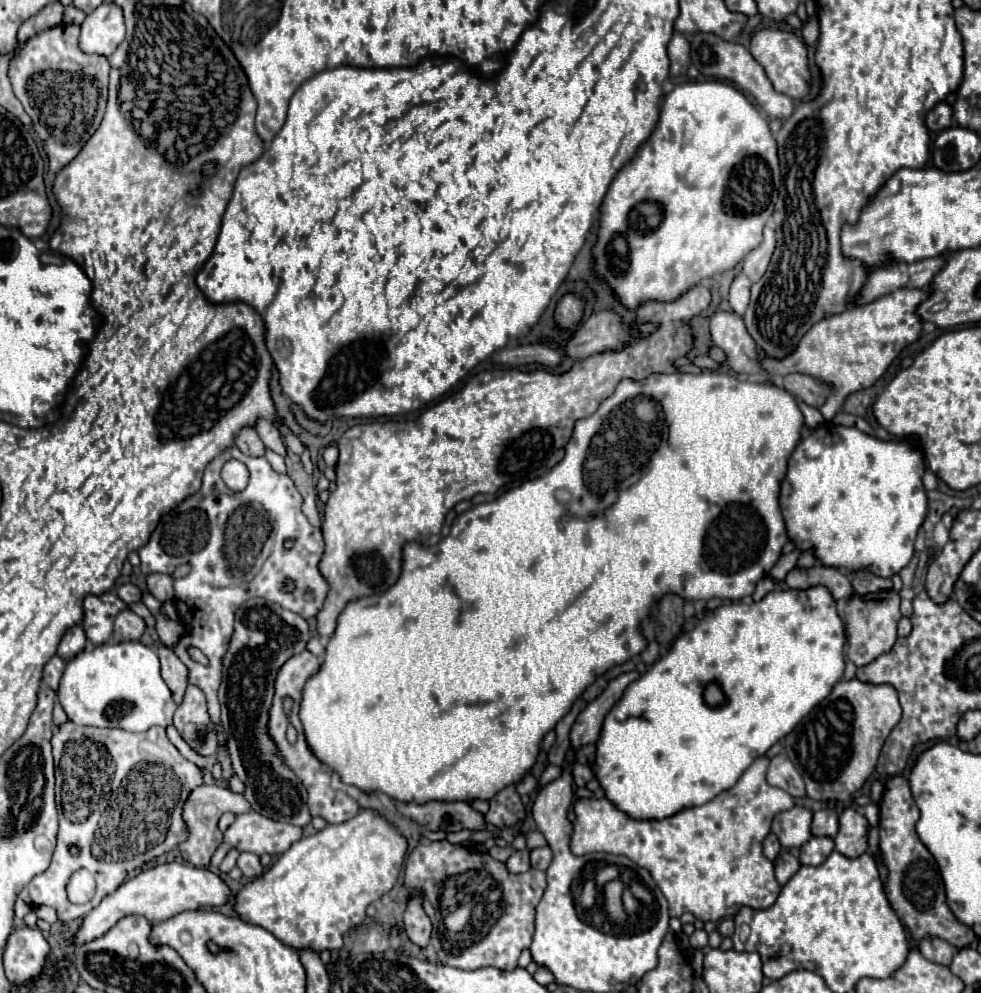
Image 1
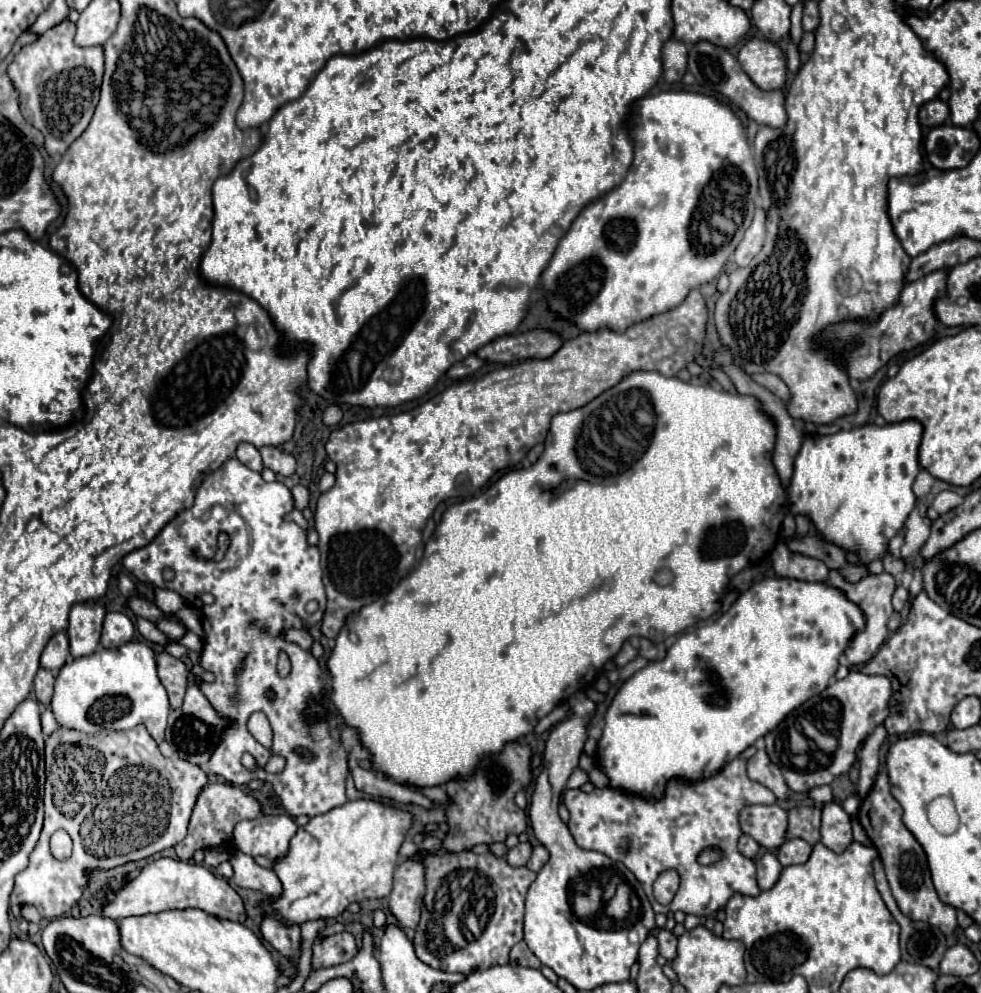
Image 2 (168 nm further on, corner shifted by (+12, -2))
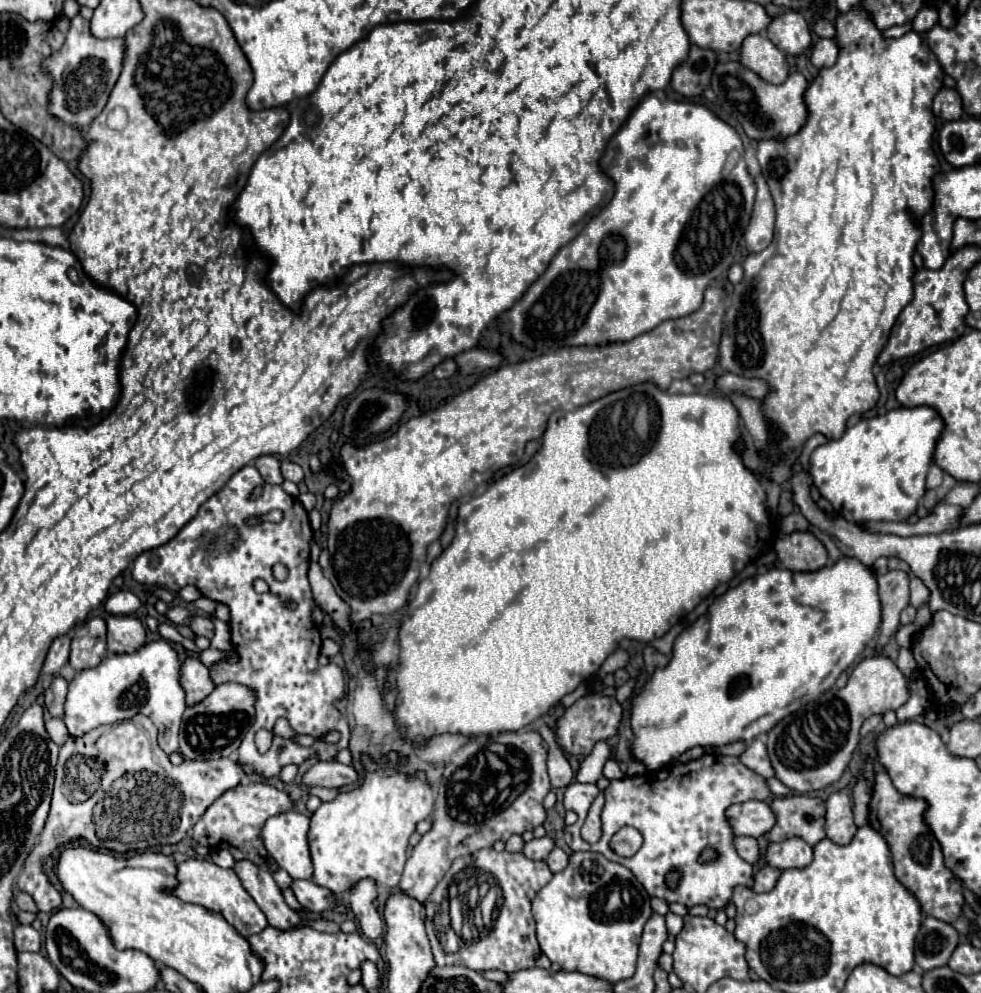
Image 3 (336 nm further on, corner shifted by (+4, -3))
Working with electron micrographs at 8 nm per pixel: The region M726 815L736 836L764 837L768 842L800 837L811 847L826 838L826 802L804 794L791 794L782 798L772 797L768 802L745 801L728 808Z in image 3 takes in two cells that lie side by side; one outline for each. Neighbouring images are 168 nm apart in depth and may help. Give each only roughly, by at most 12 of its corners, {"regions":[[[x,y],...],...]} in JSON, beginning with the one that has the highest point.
{"regions":[[[804,794],[769,800],[777,824],[764,838],[826,838],[826,802]],[[769,801],[738,803],[726,815],[736,836],[764,837],[777,824]]]}

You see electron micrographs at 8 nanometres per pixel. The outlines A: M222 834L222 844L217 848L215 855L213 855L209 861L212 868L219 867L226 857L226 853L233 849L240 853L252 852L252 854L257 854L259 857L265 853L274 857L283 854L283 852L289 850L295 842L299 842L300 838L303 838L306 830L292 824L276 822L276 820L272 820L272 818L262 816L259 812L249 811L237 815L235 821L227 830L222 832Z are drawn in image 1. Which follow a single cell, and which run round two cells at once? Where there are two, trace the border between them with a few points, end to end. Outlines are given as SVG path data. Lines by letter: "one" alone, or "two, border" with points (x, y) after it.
A: one

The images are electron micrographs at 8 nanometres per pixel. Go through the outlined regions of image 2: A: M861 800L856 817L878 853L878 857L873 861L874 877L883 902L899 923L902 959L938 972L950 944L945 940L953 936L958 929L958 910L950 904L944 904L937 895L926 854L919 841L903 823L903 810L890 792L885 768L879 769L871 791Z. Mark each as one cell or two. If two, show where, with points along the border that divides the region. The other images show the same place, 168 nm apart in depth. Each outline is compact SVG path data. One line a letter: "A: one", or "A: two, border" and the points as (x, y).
A: two, border (878, 856), (892, 898), (898, 908), (908, 917), (924, 920), (948, 936)

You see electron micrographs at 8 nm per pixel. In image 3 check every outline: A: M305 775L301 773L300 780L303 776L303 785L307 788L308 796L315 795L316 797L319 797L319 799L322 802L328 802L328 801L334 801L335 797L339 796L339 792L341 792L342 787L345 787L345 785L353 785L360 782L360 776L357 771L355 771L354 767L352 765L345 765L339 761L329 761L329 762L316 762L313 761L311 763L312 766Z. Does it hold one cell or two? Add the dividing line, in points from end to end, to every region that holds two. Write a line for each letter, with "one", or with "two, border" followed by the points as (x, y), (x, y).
A: two, border (306, 787), (308, 785), (337, 787), (340, 791)

